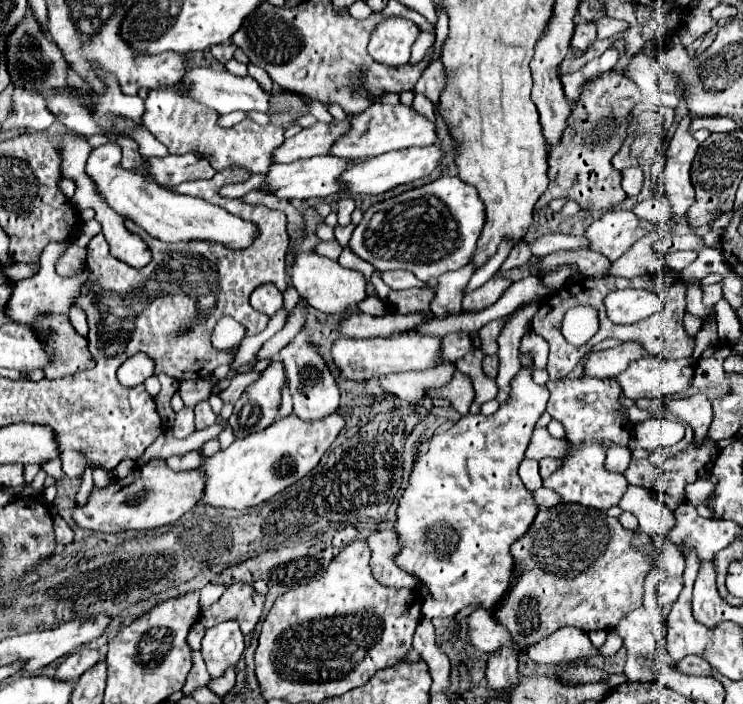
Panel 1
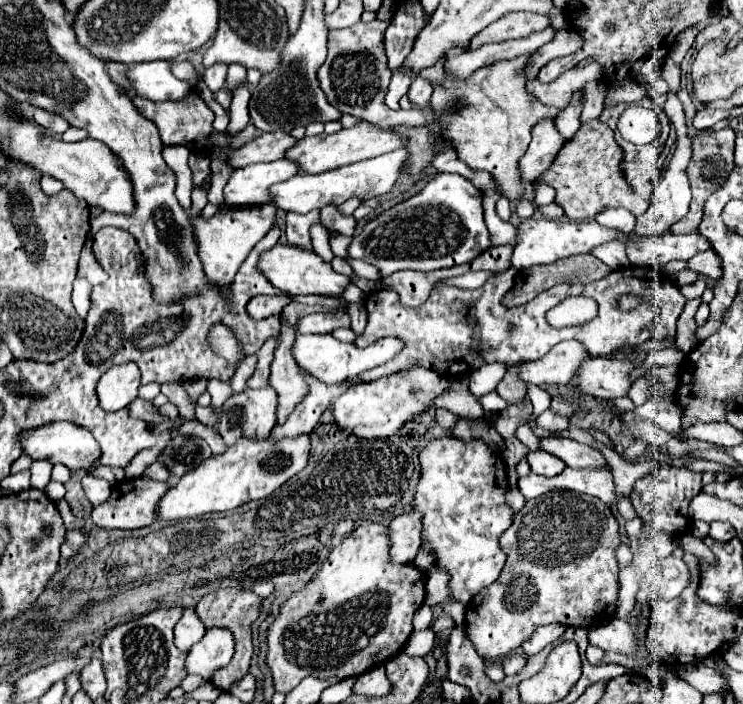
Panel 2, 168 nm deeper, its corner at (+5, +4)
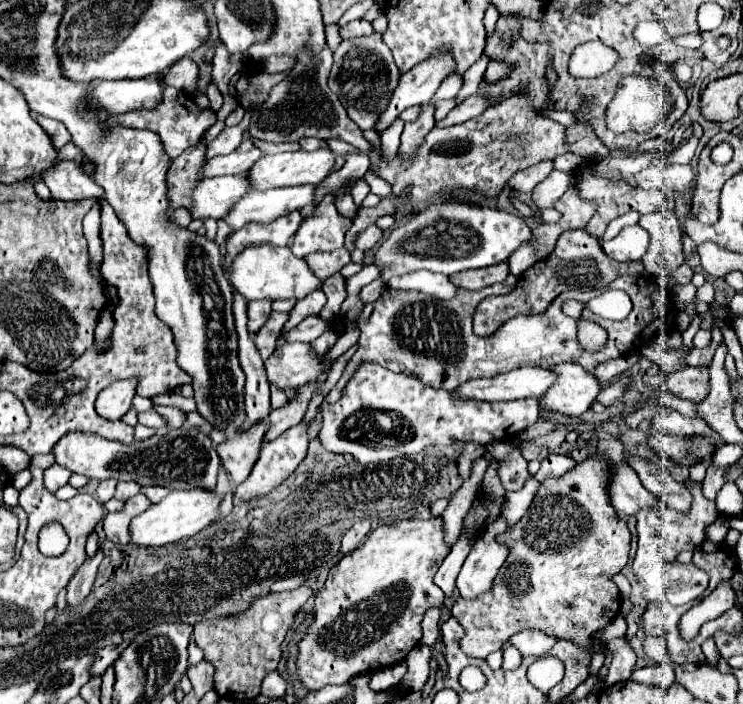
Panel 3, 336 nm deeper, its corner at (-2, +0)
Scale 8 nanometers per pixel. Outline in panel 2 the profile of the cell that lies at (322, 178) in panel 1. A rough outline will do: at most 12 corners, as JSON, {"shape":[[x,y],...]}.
{"shape":[[295,161],[241,167],[225,185],[227,207],[271,203],[271,185],[301,175]]}

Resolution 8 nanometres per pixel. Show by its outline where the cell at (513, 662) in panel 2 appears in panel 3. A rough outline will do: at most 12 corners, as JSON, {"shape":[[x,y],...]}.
{"shape":[[510,645],[504,649],[504,669],[516,669],[522,655]]}

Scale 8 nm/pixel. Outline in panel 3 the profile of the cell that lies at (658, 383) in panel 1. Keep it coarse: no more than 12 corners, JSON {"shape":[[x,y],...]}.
{"shape":[[580,365],[550,369],[556,381],[538,399],[540,411],[582,415],[600,383]]}

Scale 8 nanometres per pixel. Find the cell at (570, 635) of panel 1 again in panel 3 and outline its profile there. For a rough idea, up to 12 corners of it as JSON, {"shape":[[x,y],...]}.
{"shape":[[540,631],[512,635],[512,645],[522,655],[542,657],[554,637]]}

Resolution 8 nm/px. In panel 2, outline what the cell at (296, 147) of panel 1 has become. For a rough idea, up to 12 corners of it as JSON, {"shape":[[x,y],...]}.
{"shape":[[261,133],[231,155],[233,167],[283,159],[289,133]]}

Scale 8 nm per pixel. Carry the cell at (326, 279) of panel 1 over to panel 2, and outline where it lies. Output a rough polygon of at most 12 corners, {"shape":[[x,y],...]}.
{"shape":[[275,245],[261,271],[291,295],[341,295],[351,283],[315,251]]}

